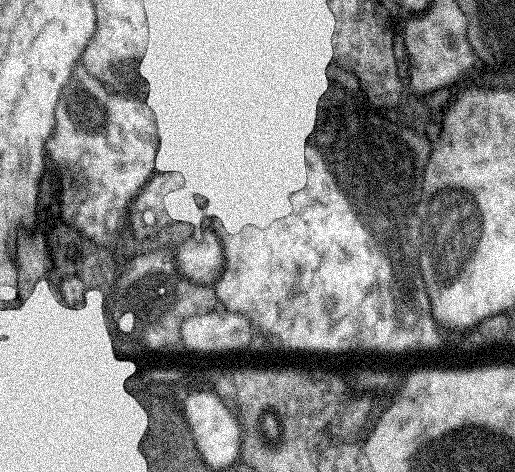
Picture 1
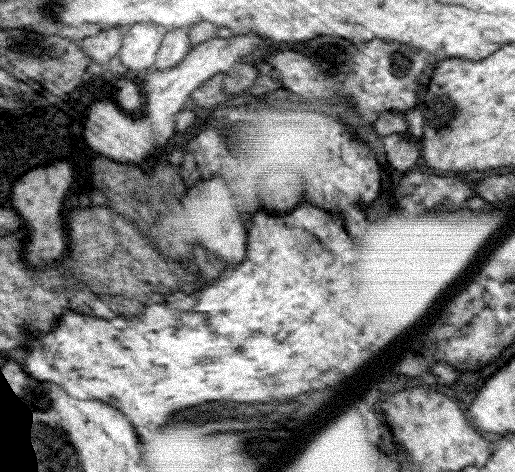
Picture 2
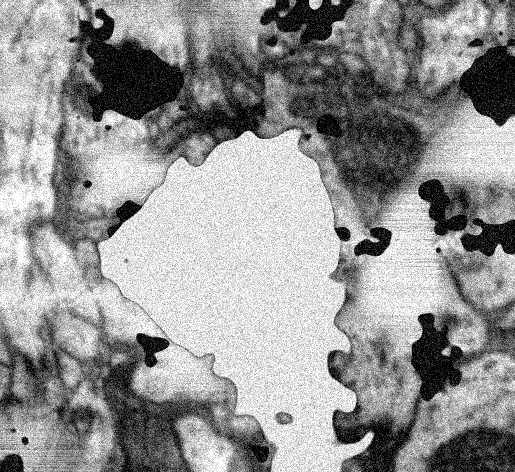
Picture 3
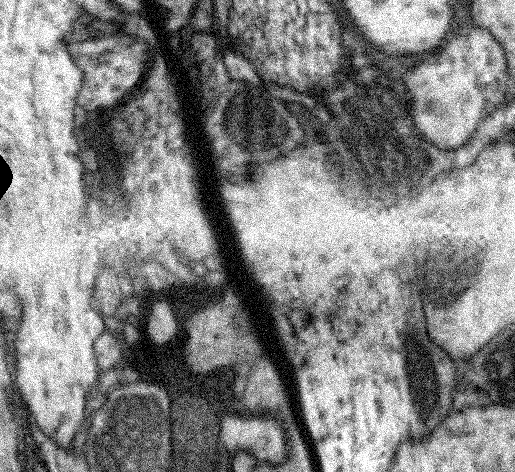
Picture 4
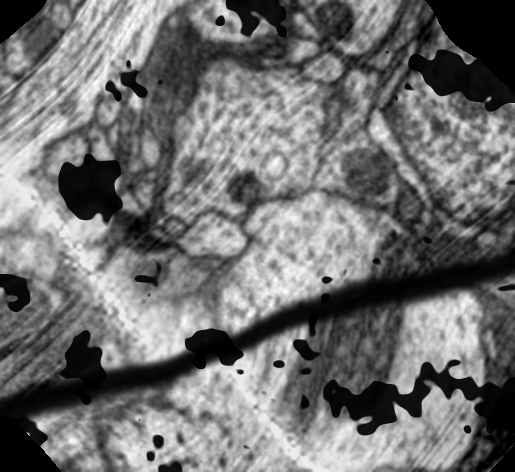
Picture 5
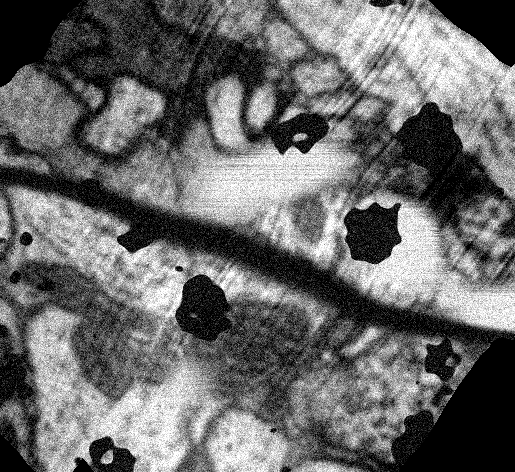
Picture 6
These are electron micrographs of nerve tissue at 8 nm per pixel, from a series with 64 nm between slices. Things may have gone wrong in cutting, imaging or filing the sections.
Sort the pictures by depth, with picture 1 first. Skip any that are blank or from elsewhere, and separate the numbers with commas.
1, 3, 2, 6, 5, 4

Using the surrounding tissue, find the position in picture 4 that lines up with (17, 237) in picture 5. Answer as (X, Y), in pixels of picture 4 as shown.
(95, 378)

